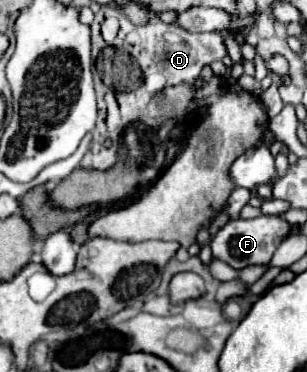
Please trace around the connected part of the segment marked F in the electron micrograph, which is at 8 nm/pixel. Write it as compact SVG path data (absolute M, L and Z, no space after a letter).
M259 215L255 219L231 219L213 237L211 251L215 259L221 259L235 269L247 265L267 265L279 243L289 235L289 231L291 231L289 223L281 221L275 215Z

